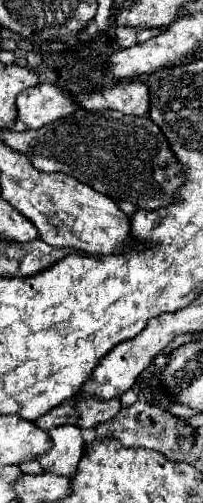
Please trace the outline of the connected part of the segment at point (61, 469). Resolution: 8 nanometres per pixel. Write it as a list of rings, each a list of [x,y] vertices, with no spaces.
[[[63,425],[49,431],[53,439],[53,449],[41,455],[37,461],[41,467],[53,475],[75,477],[77,465],[85,453],[85,439],[77,425]]]

